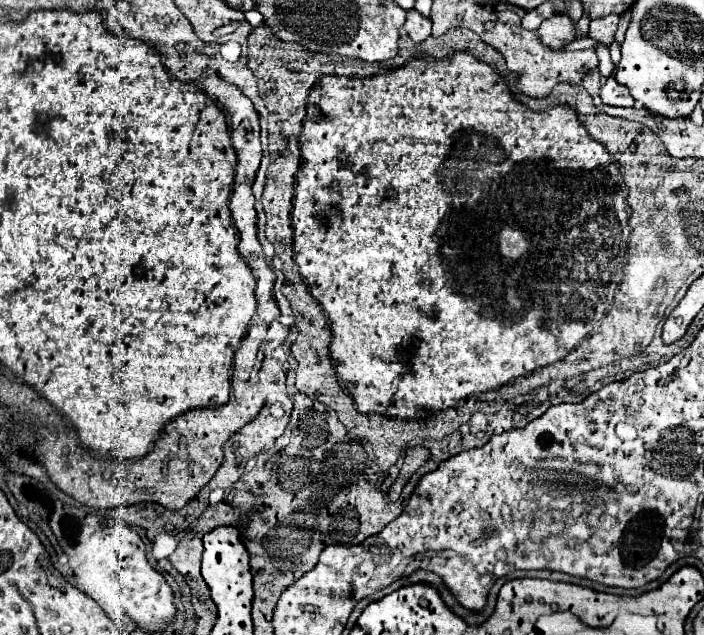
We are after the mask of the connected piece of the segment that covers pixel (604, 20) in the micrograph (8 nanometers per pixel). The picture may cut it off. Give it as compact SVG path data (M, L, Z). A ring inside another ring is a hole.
M608 15L608 17L600 17L596 21L590 23L590 37L602 43L612 43L614 41L614 33L618 27L618 15Z

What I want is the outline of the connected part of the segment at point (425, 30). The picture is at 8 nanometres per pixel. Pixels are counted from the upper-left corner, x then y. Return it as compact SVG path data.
M408 11L404 29L406 29L406 33L410 35L410 39L412 39L414 43L422 43L424 39L430 37L432 23L430 23L430 19L422 17L418 11Z

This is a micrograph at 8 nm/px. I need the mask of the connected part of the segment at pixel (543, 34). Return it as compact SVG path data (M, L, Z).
M556 13L540 25L538 39L542 45L546 45L550 49L556 49L556 51L564 49L568 43L572 43L576 39L574 21L568 15Z

